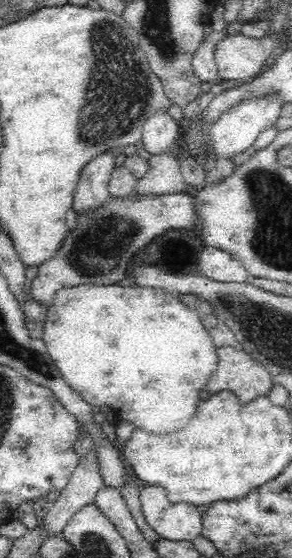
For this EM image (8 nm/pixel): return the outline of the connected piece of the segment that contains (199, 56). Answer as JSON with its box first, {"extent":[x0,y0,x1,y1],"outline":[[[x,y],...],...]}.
{"extent":[192,29,225,83],"outline":[[[215,29],[209,35],[204,36],[201,45],[194,52],[192,57],[193,69],[201,82],[216,83],[216,81],[221,80],[215,61],[215,48],[217,48],[217,43],[225,37],[224,30]]]}

